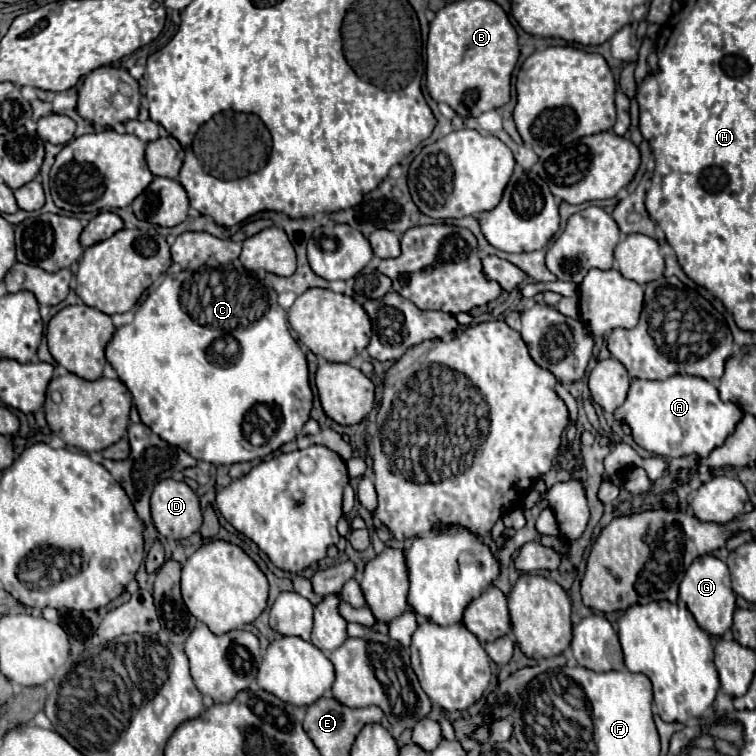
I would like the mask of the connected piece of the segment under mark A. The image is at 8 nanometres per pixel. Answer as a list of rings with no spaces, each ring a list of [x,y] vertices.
[[[671,376],[667,380],[633,380],[627,400],[617,408],[615,418],[625,420],[633,430],[633,440],[657,454],[681,458],[689,454],[707,456],[733,432],[743,412],[737,404],[723,402],[717,388],[697,376]]]

